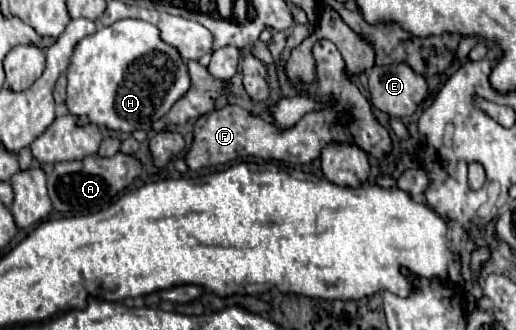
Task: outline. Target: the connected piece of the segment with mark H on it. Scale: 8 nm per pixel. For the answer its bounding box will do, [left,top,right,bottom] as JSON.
[67,19,189,133]

